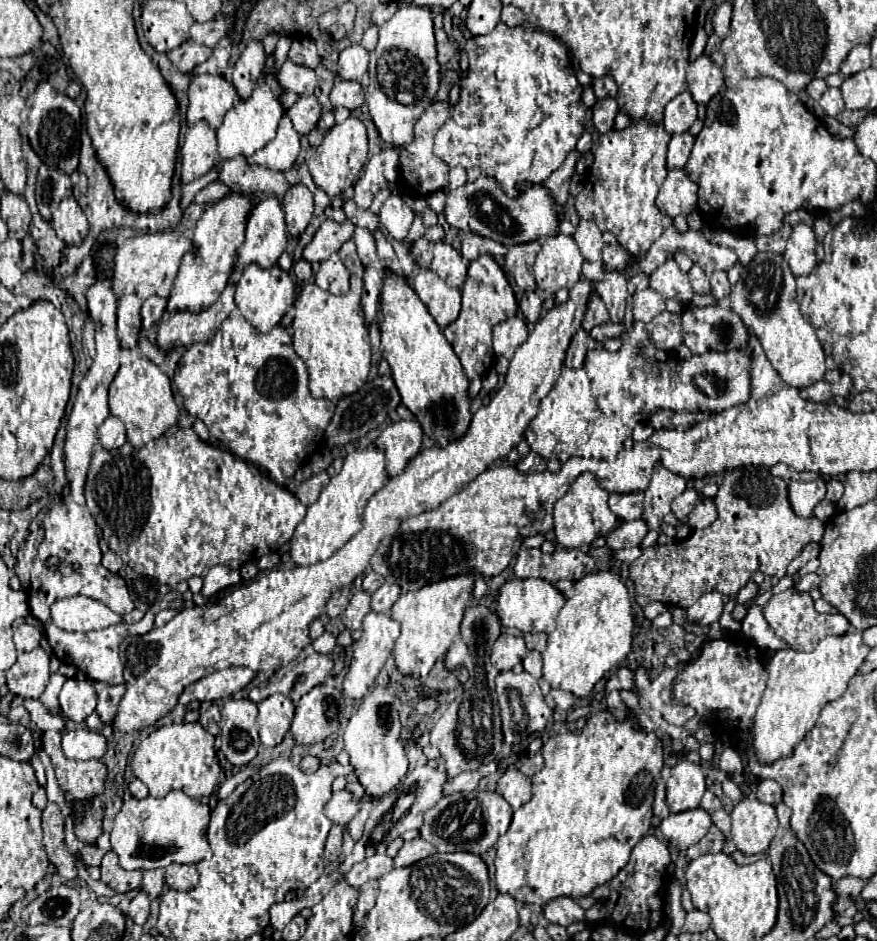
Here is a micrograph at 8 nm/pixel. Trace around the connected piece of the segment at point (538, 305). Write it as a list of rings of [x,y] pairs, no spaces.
[[[526,293],[524,299],[520,301],[520,309],[524,319],[528,319],[528,323],[536,323],[540,319],[540,309],[542,309],[542,299],[538,293]]]

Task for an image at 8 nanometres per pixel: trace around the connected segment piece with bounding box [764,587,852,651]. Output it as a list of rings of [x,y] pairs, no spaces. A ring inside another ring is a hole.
[[[790,587],[778,595],[772,595],[770,601],[764,605],[764,619],[774,631],[774,635],[782,639],[790,649],[796,649],[796,651],[812,651],[822,637],[844,635],[852,629],[846,617],[840,613],[828,613],[828,615],[816,613],[812,607],[810,595],[800,593],[796,587]]]

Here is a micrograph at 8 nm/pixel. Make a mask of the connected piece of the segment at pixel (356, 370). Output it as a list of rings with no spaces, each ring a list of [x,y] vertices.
[[[346,241],[342,247],[342,261],[350,271],[350,291],[346,295],[334,297],[318,289],[314,283],[308,283],[294,303],[294,351],[306,365],[310,375],[310,393],[316,399],[340,399],[354,393],[368,381],[368,367],[372,366],[372,347],[360,303],[364,267],[352,241]]]

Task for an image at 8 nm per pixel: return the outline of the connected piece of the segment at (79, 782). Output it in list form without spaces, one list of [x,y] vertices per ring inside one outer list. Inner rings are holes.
[[[46,731],[42,735],[44,751],[50,755],[56,779],[64,791],[66,801],[76,807],[82,801],[90,801],[100,795],[106,785],[106,765],[98,759],[92,761],[72,761],[66,759],[60,749],[60,733]]]

